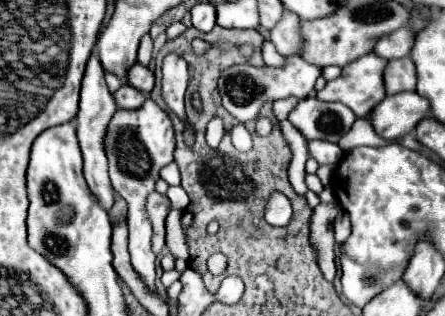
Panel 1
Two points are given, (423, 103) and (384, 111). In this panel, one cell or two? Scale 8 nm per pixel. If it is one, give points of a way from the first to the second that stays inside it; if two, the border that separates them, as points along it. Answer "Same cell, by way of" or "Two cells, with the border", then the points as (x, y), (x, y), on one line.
Same cell, by way of (401, 110)

